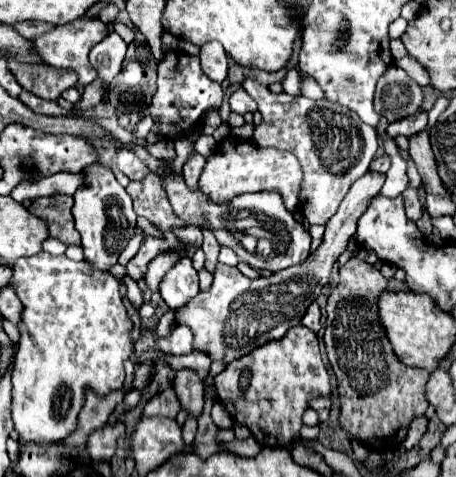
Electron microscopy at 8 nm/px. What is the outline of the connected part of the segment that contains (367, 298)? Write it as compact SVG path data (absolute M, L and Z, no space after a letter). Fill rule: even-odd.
M351 258L340 270L340 282L329 296L325 326L325 348L329 364L337 376L341 398L341 426L349 436L359 438L373 448L373 436L379 444L401 444L407 436L407 424L425 414L427 400L423 386L429 378L427 370L409 368L399 362L383 334L377 314L377 298L385 290L387 280L371 264ZM361 296L362 298L349 298Z

